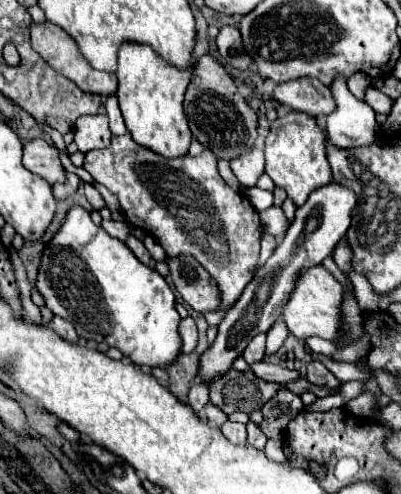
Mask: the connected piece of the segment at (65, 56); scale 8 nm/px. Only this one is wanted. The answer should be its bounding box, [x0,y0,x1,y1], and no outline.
[31,22,117,98]

